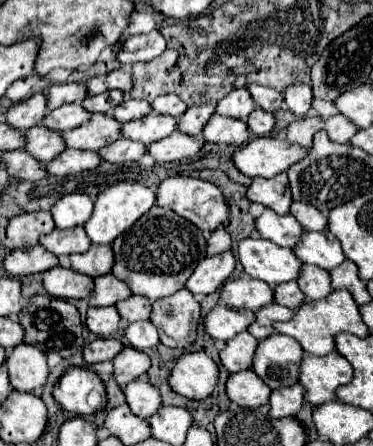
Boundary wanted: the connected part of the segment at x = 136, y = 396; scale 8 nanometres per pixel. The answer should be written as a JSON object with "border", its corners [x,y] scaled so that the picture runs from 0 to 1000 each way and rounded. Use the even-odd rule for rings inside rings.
{"border":[[[381,850],[349,854],[327,877],[349,922],[381,939],[408,935],[429,913],[429,881],[397,854],[381,854]]]}

